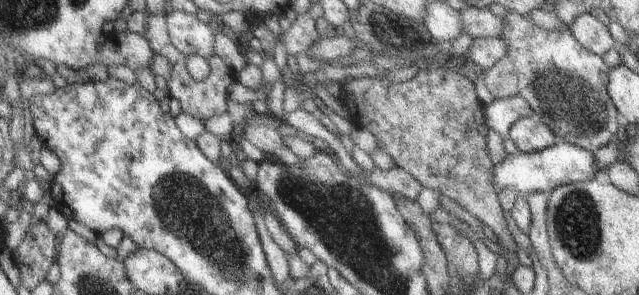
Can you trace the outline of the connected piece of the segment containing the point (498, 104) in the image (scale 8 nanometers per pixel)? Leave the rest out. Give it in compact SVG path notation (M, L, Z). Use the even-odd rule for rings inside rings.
M521 96L507 99L494 99L482 108L484 124L487 129L497 132L500 137L507 138L509 126L523 116L533 116L531 108L527 106Z

